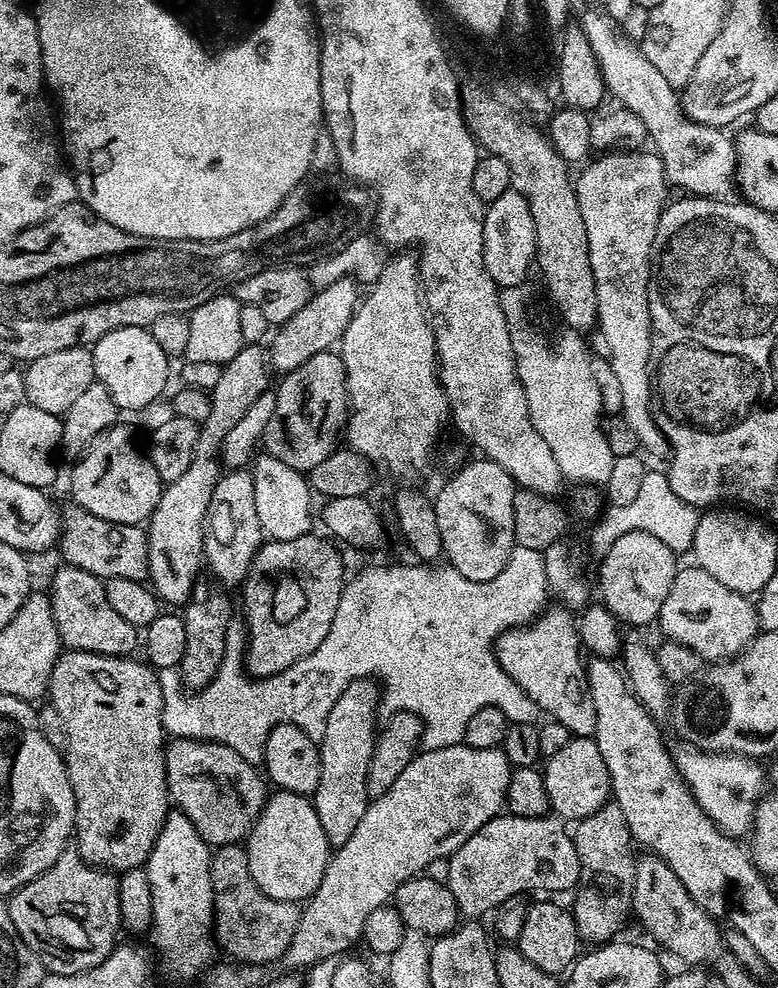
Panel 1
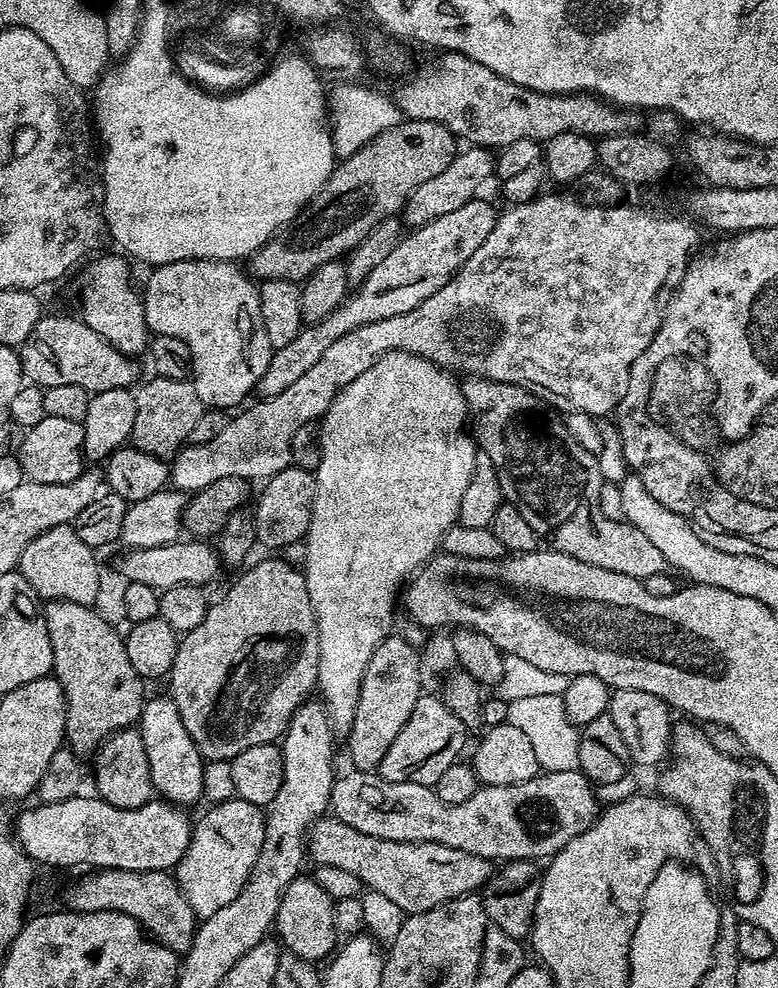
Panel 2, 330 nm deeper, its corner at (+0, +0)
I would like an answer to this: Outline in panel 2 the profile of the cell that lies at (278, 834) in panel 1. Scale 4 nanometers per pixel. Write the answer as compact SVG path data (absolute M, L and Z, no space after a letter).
M301 874L286 886L282 894L282 902L278 906L278 914L274 925L275 935L279 943L298 958L320 962L320 959L331 957L338 944L338 933L334 926L333 901L318 886L311 875Z

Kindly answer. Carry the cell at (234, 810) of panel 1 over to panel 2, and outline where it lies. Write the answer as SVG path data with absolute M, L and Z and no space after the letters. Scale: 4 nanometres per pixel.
M332 814L316 821L308 838L307 855L311 859L313 856L317 865L338 866L338 870L347 870L348 873L354 874L354 878L358 878L365 889L391 898L397 906L402 906L406 914L425 912L434 906L445 904L447 900L479 893L494 875L493 861L484 857L476 857L438 842L390 841L387 838L378 838L354 830L353 826L348 826Z

